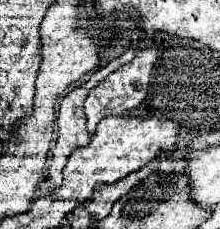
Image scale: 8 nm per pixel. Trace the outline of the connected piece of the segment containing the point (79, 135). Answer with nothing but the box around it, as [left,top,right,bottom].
[49,47,137,187]

